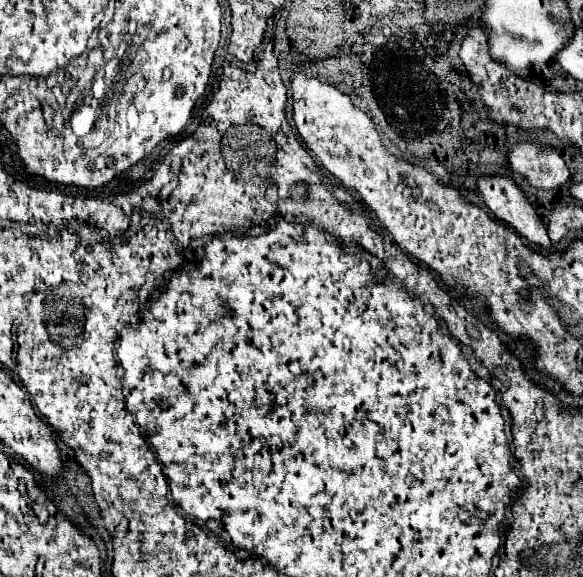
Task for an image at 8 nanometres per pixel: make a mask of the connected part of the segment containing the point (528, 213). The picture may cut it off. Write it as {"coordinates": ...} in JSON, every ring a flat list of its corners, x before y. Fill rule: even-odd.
{"coordinates":[[483,176,477,180,477,186,485,198,485,204,499,220,513,226,533,244,543,248,551,246,547,228,543,226,535,208,527,202,523,192,509,178]]}

